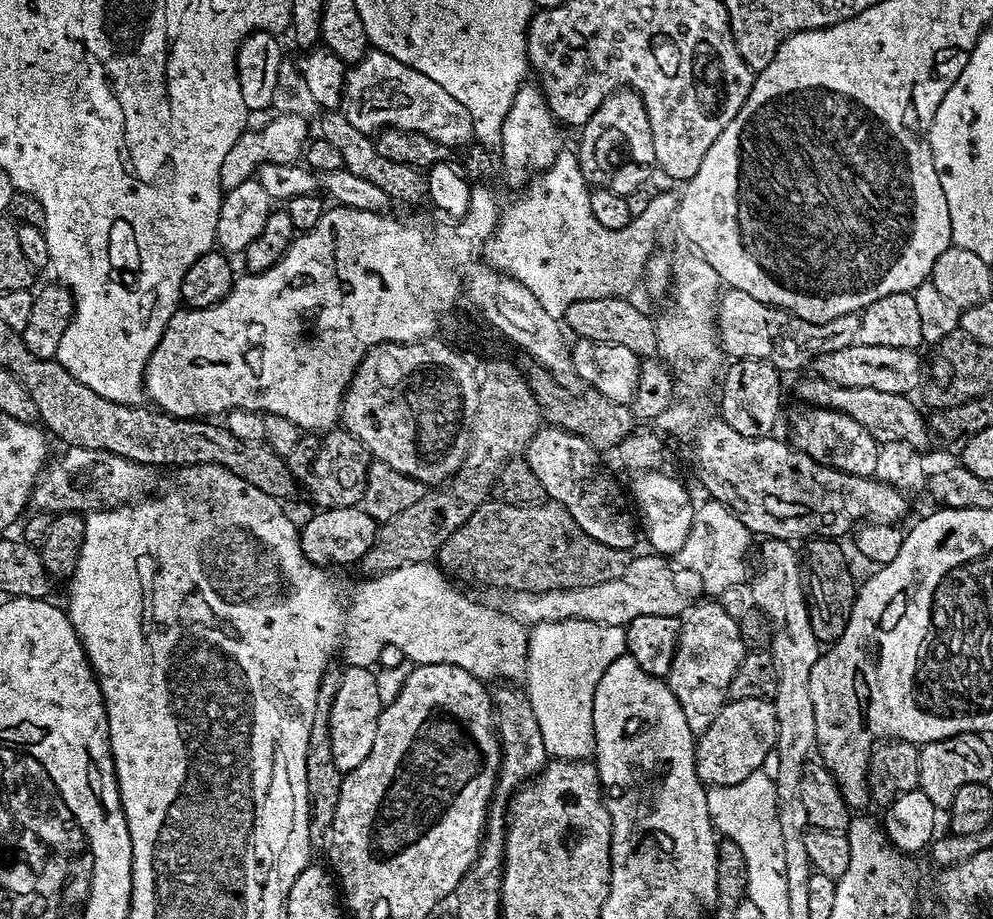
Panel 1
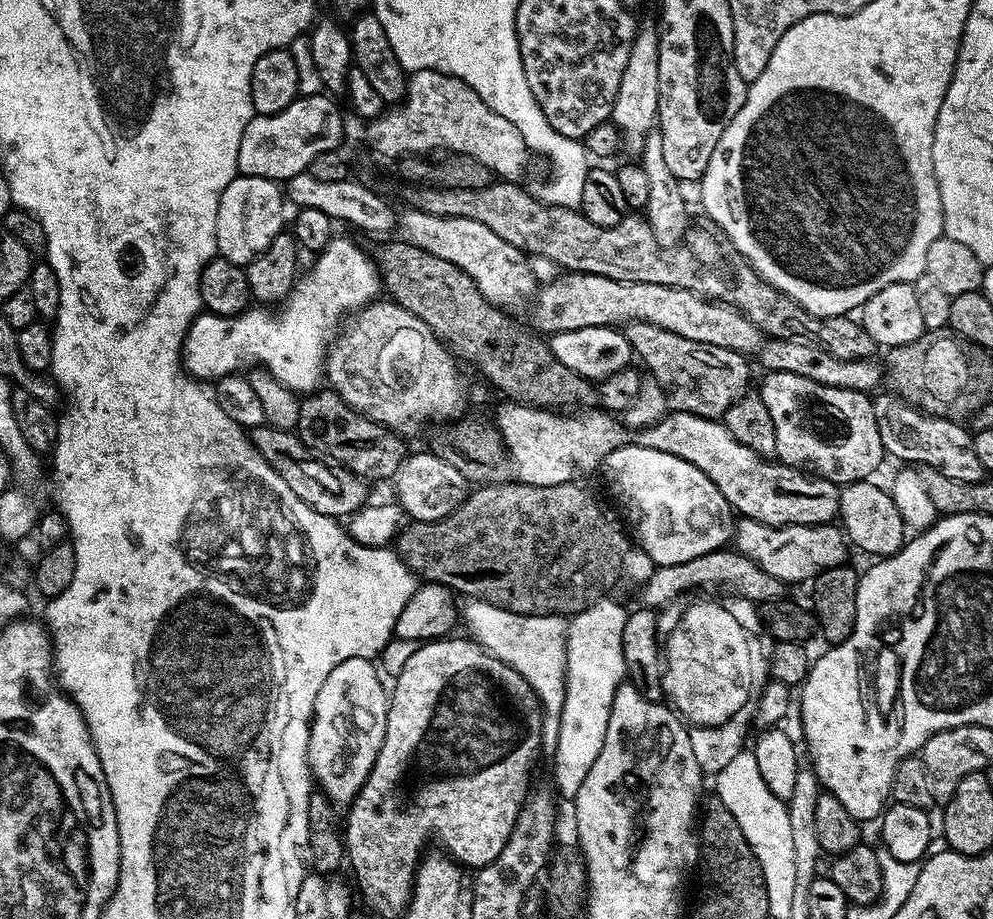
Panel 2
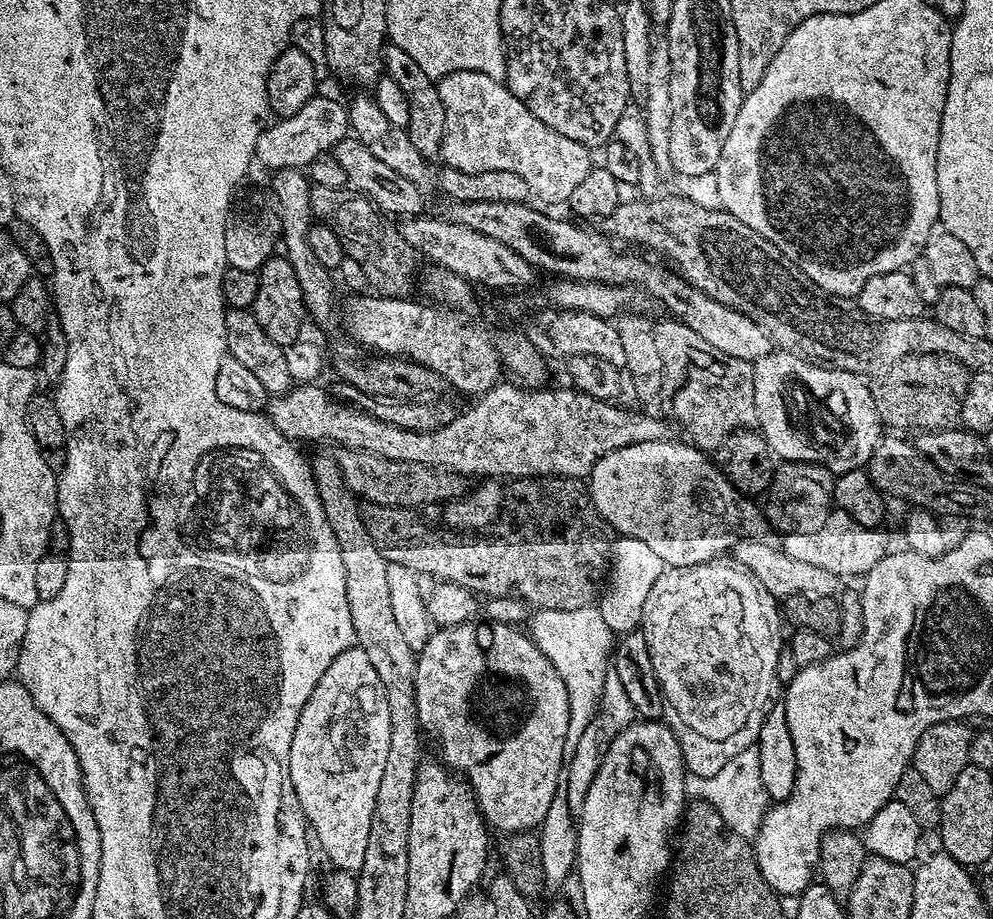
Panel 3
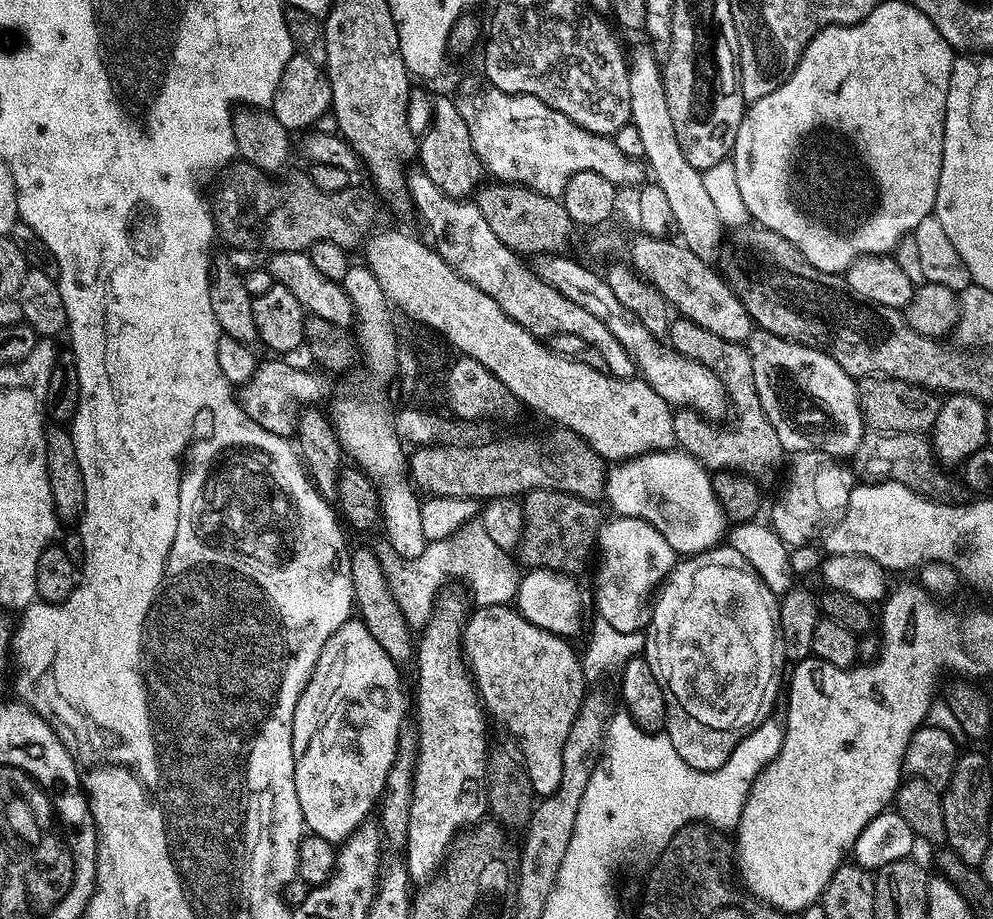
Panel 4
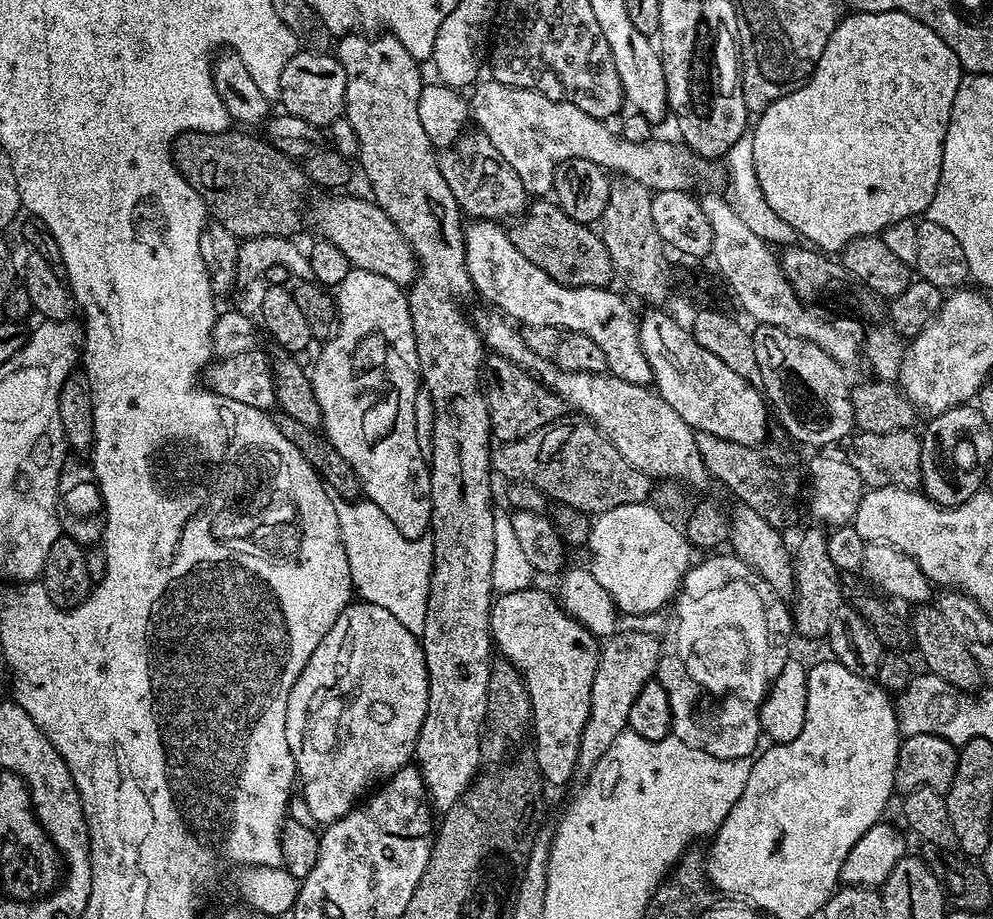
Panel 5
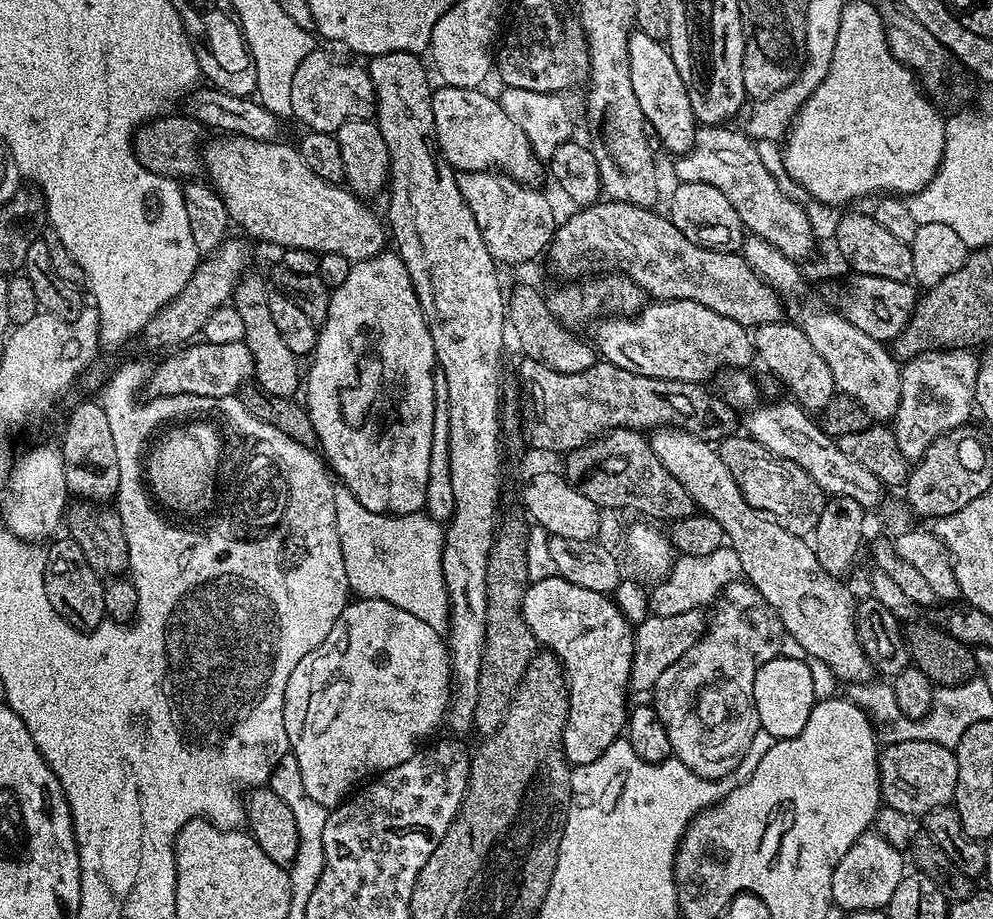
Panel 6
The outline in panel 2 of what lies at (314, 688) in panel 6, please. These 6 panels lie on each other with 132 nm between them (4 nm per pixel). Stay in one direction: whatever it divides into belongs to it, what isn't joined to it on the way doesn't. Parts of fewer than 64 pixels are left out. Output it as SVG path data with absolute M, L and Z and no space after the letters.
M350 658L342 666L334 666L326 682L322 682L322 690L318 690L308 739L308 771L319 791L326 793L333 805L352 803L378 758L386 734L390 699L383 682L372 660Z

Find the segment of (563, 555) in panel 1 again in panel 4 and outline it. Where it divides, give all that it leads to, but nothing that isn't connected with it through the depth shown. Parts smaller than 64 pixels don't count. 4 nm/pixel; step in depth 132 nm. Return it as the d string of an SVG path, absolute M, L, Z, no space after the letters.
M534 488L525 492L522 497L523 527L528 534L528 552L536 559L535 563L550 571L576 574L584 568L588 555L593 555L597 547L597 533L602 525L602 519L596 513L596 504L591 500L583 500L581 496L571 496L568 492L559 492L553 488Z

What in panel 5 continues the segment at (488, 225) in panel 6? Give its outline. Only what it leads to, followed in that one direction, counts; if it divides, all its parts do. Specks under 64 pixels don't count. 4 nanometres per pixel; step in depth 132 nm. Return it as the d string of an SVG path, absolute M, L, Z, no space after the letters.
M479 130L465 131L449 148L439 153L438 163L450 194L454 194L461 213L472 220L511 221L525 211L530 194L522 186L522 178L514 174L514 166L494 150L494 142Z

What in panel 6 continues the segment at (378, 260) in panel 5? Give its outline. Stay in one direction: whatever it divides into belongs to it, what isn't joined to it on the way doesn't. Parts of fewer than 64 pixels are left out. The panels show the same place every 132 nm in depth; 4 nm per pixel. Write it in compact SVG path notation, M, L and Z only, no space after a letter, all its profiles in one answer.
M220 134L215 138L217 140L209 139L203 149L203 171L206 176L208 172L207 179L211 187L216 195L222 198L228 211L229 221L235 227L237 224L242 231L249 232L244 234L251 237L253 241L265 240L268 244L277 244L277 249L280 250L297 248L317 254L338 254L351 262L374 258L385 251L386 228L381 217L379 220L363 204L365 201L347 187L318 178L318 174L314 174L314 170L306 166L299 147L292 145L291 148L290 145L284 144L285 142L258 142L254 138L227 134Z

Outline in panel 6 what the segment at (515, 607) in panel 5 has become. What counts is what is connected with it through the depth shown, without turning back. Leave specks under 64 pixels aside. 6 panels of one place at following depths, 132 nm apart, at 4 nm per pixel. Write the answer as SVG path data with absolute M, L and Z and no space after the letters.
M560 575L531 581L524 589L520 609L537 645L559 656L564 674L568 677L568 723L564 729L564 757L572 766L594 762L594 758L601 756L614 741L621 739L626 728L629 709L624 708L624 703L630 695L629 680L635 648L633 625L624 617L624 612L611 595L576 586Z

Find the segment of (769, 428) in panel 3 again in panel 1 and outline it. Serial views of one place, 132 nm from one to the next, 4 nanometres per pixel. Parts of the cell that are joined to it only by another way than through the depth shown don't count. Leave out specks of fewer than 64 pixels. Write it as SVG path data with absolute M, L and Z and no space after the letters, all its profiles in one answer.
M821 406L812 409L816 410L799 416L796 436L792 438L793 447L839 472L854 474L856 477L873 477L880 449L876 439L844 412Z

